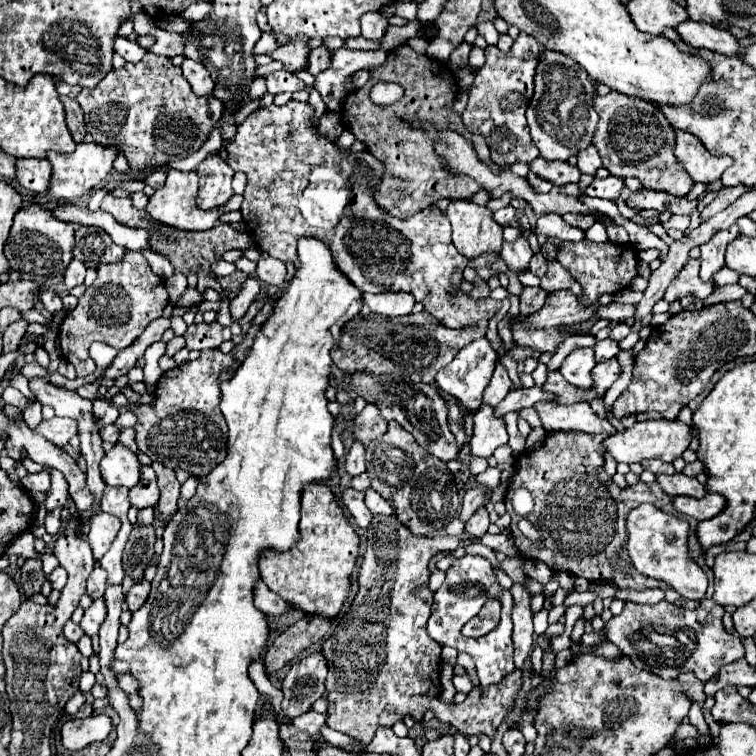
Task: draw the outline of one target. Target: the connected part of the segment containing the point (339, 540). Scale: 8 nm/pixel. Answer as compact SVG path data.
M322 483L306 485L302 491L300 541L288 553L274 555L272 551L264 551L258 565L260 577L268 589L278 593L296 609L334 619L350 595L352 571L358 559L358 543L360 537L342 513L334 493Z

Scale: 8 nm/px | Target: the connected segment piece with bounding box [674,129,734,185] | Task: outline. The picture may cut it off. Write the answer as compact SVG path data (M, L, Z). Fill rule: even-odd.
M676 131L676 157L684 165L694 183L714 183L734 163L732 157L714 157L706 147L688 131Z

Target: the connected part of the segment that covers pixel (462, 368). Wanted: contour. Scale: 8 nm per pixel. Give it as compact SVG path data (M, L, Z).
M476 339L476 341L468 343L464 349L460 349L450 365L446 365L442 371L438 371L436 383L442 387L442 391L454 395L460 401L460 409L478 411L478 407L482 403L482 391L488 385L496 363L498 363L498 353L492 349L490 341Z

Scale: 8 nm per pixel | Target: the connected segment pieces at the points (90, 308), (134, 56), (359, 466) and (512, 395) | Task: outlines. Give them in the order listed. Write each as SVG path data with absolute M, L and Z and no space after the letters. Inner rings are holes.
M128 251L122 261L98 267L96 281L86 287L84 295L78 299L76 309L66 315L58 333L62 357L76 367L76 377L88 377L96 371L96 363L88 355L88 347L94 341L124 349L148 327L152 319L162 315L166 305L168 291L164 287L164 281L152 273L142 253Z
M116 35L116 39L114 39L114 51L118 55L122 55L126 61L132 61L132 63L142 59L144 53L146 53L146 49L142 49L136 41L130 41L130 39L120 37L120 35Z
M354 441L350 447L350 453L346 457L346 471L354 477L366 471L366 447L364 443Z
M540 387L532 389L512 389L494 409L494 417L504 417L510 411L520 411L522 407L532 407L538 401L548 401L554 399L554 395L542 391Z

